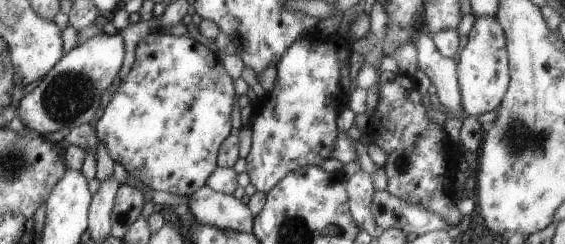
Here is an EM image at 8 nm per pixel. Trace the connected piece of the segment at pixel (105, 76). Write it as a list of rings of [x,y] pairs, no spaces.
[[[103,32],[64,54],[33,92],[19,97],[20,123],[29,131],[45,137],[57,130],[79,127],[98,117],[102,111],[102,93],[113,87],[114,78],[122,68],[125,52],[125,44],[118,32],[114,36],[107,36]]]

